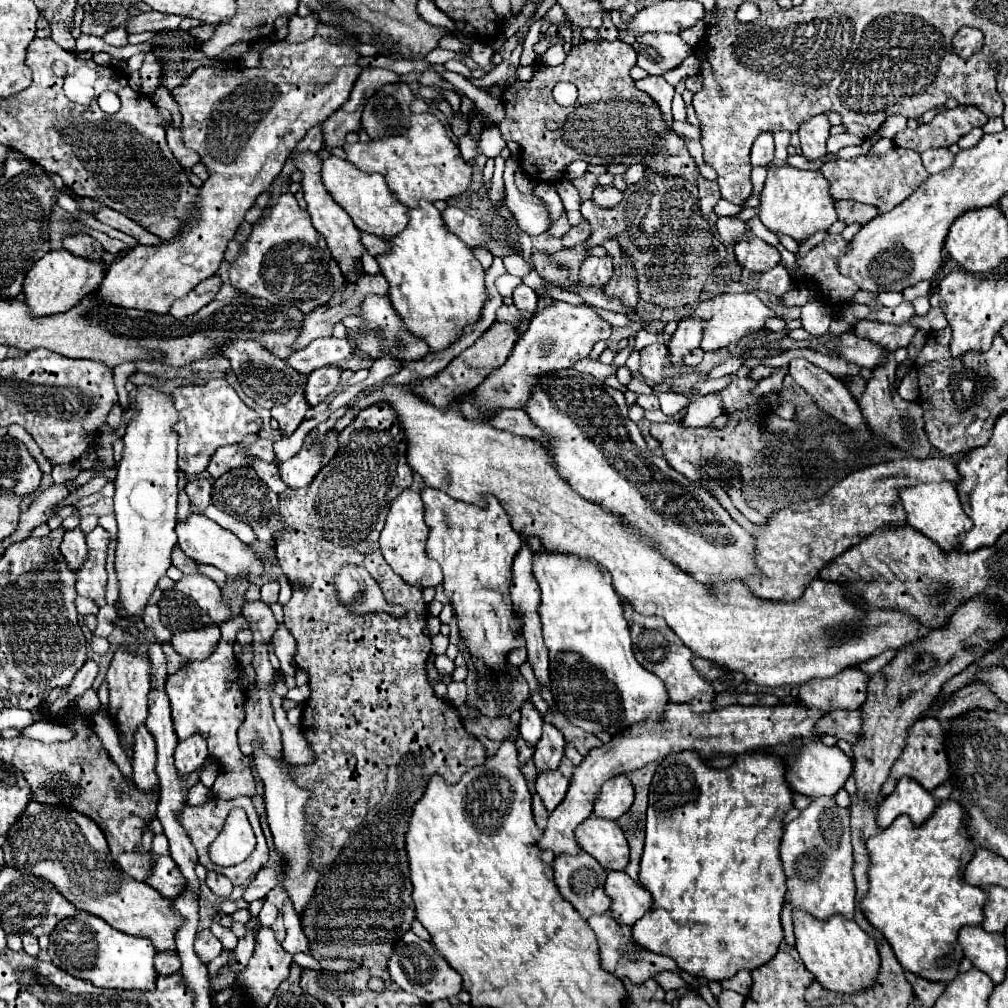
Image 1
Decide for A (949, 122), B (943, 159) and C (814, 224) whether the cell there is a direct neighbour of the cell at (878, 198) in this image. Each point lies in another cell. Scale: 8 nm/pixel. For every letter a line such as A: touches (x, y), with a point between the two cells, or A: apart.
A: touches (908, 149)
B: touches (923, 164)
C: touches (829, 184)

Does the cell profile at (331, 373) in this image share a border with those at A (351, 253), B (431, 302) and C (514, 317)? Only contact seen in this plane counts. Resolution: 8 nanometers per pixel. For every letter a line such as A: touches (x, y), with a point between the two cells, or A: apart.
A: apart
B: apart
C: apart

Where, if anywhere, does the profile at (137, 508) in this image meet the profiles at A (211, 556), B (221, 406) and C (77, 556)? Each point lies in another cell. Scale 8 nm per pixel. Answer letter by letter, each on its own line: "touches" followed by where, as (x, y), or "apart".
A: touches (175, 534)
B: touches (176, 430)
C: apart

